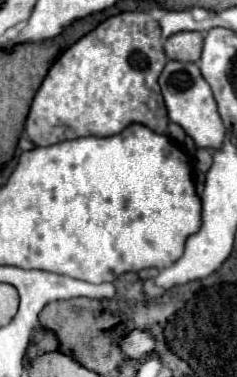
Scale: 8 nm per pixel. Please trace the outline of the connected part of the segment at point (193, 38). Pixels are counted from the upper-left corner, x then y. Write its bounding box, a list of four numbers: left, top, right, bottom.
[165,32,203,62]

